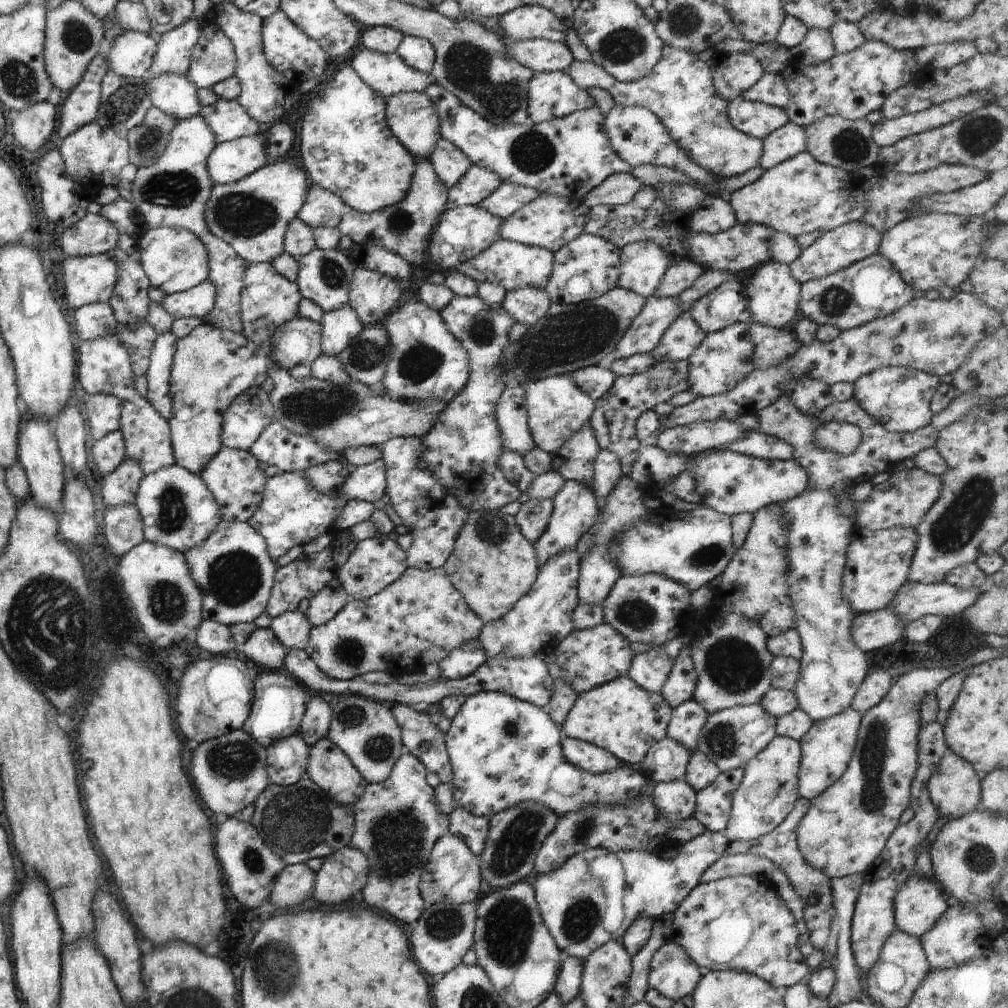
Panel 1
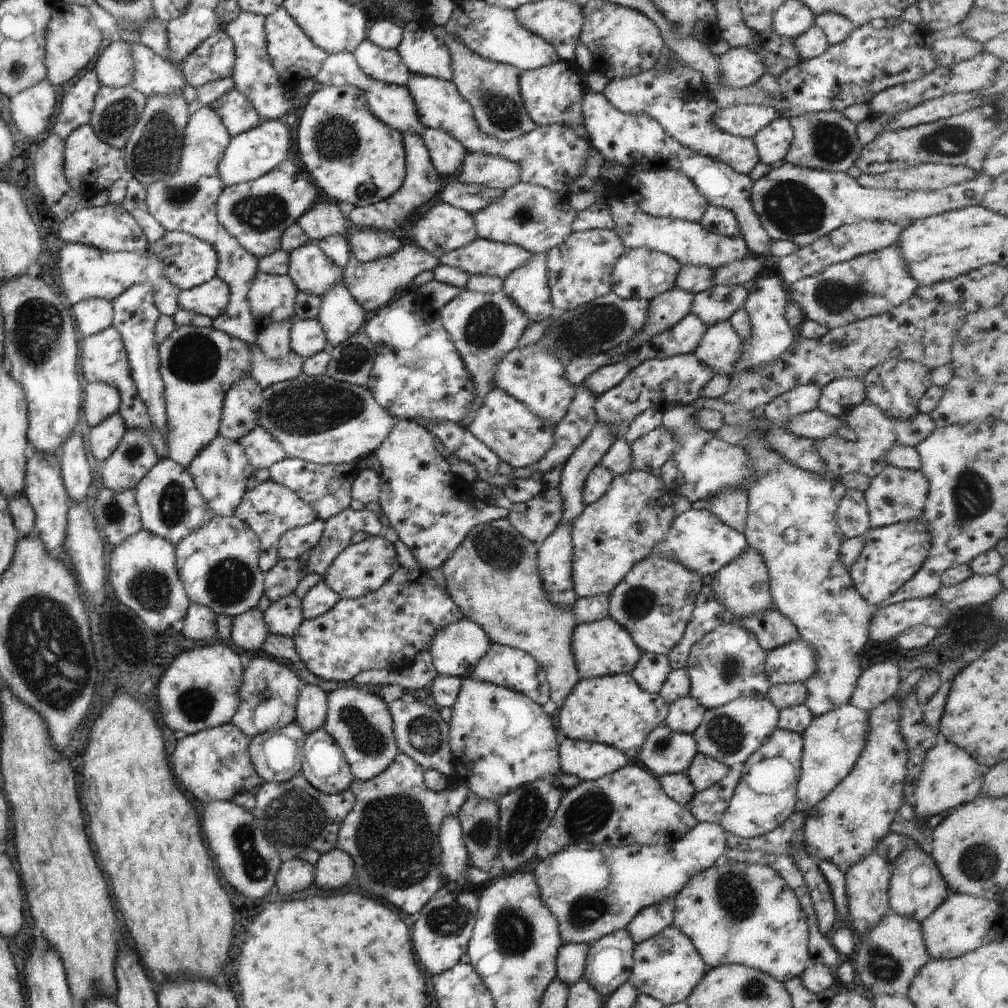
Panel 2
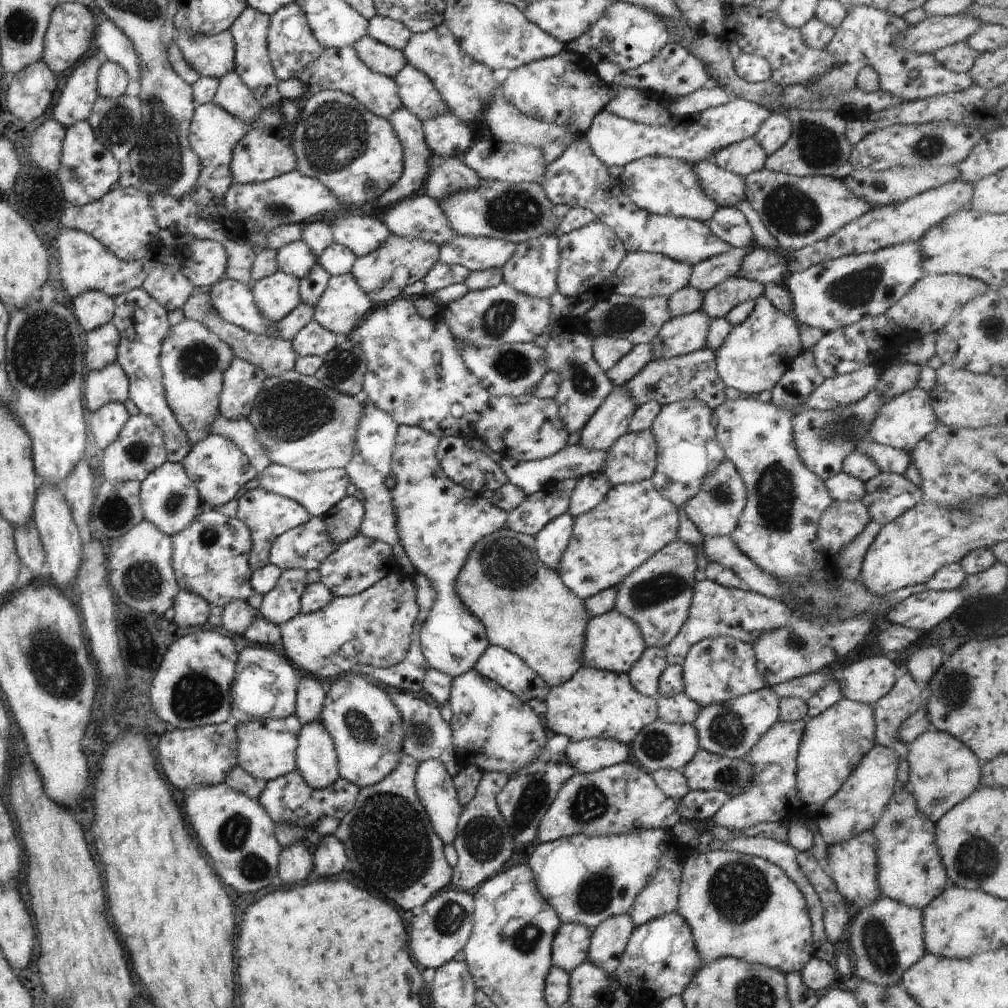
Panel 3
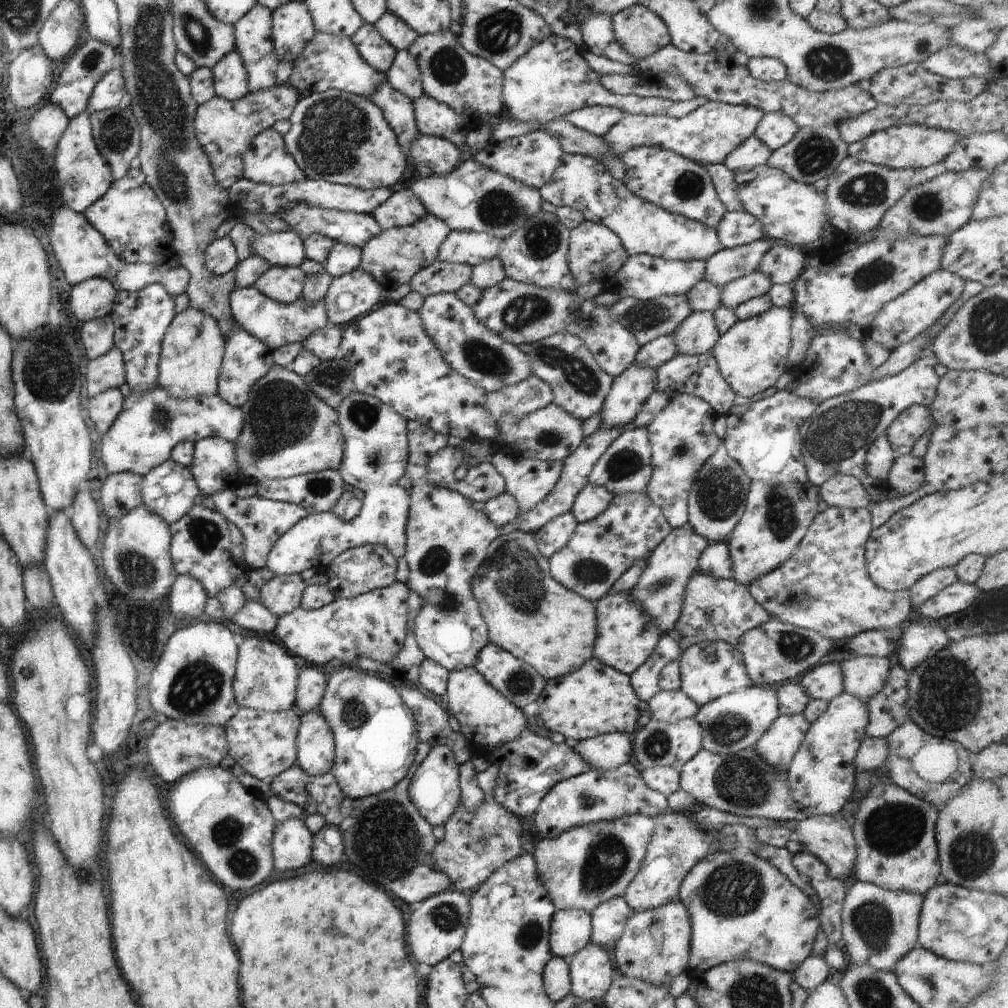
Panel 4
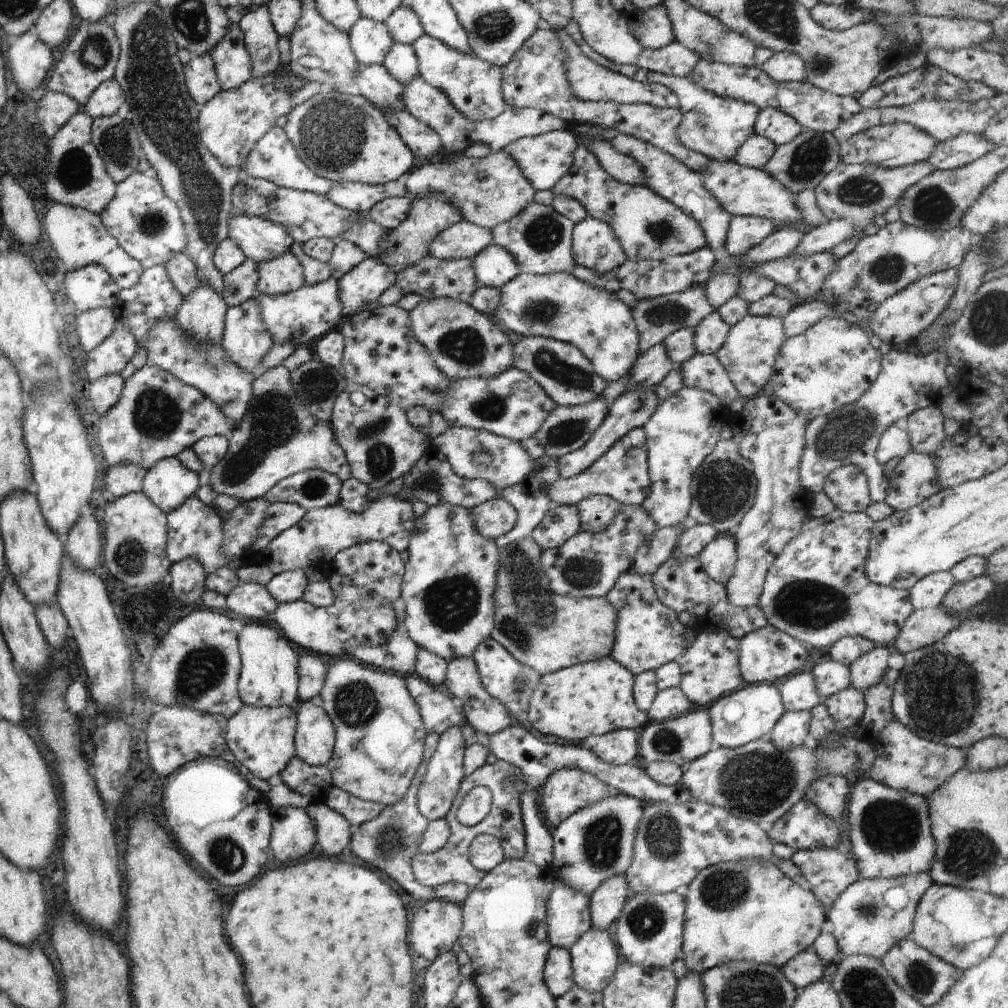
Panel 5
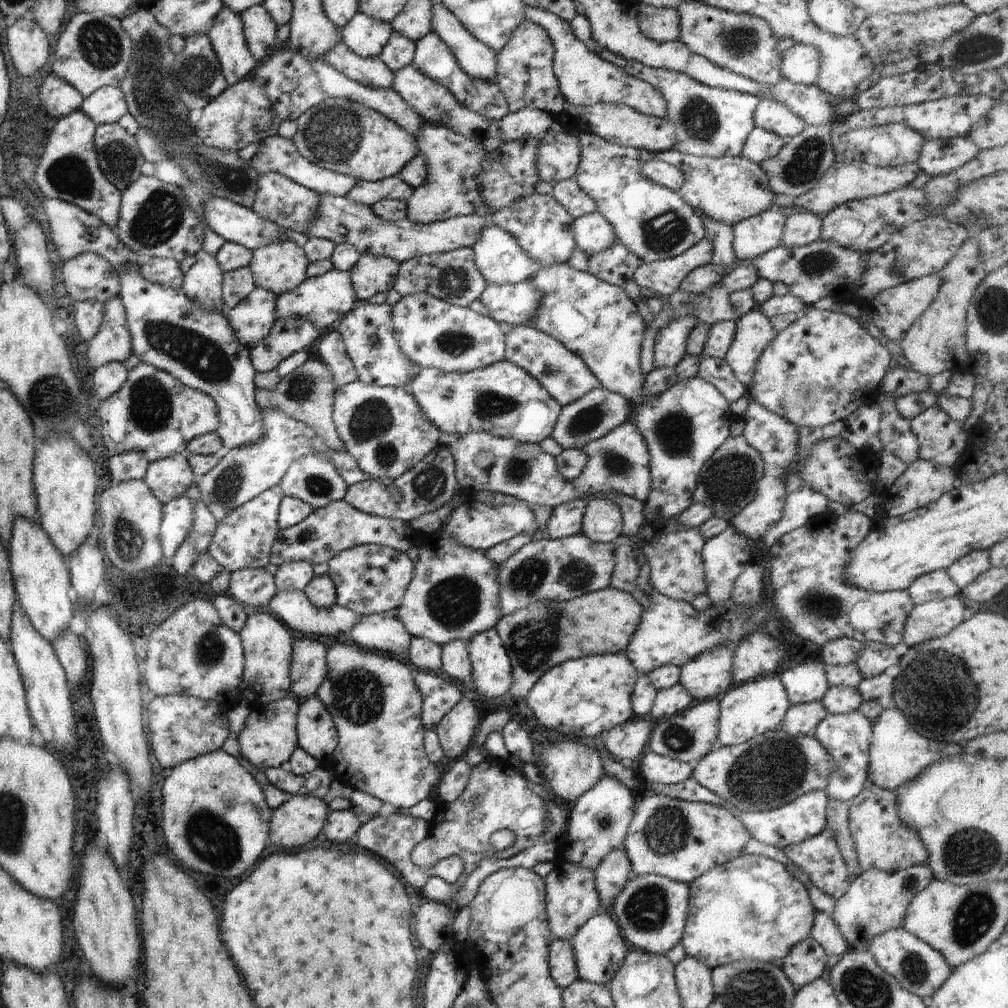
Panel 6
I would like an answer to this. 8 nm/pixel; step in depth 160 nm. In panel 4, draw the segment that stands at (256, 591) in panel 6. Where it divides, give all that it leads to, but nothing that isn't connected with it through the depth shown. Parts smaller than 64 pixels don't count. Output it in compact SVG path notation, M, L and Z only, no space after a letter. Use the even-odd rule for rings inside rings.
M246 600L233 615L231 622L235 629L246 630L247 634L271 635L276 625L276 616L258 600Z

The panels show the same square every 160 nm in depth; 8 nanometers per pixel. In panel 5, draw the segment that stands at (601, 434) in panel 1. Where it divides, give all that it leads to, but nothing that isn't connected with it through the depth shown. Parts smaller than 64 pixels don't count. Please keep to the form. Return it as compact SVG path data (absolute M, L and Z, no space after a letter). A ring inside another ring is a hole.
M696 353L691 359L679 365L679 374L684 386L699 388L713 394L725 407L740 399L737 390L729 382L725 370L714 355Z

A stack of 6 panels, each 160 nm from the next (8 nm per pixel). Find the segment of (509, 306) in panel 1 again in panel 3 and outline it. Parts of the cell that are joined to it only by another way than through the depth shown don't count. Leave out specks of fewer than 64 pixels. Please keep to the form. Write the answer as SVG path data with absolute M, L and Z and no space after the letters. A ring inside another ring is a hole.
M556 234L541 235L536 239L517 243L511 258L500 268L502 281L524 296L548 300L556 289L558 258L559 243Z

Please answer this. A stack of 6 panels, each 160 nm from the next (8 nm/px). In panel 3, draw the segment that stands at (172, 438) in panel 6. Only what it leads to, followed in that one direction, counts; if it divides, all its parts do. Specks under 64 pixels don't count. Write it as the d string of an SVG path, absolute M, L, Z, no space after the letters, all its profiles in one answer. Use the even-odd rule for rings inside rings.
M144 414L128 415L117 438L104 448L102 453L102 477L105 481L120 483L141 482L154 468L166 461L166 450L162 443L161 431ZM218 414L208 428L208 434L224 436L236 444L257 473L270 463L268 452L261 446L247 419L227 420Z

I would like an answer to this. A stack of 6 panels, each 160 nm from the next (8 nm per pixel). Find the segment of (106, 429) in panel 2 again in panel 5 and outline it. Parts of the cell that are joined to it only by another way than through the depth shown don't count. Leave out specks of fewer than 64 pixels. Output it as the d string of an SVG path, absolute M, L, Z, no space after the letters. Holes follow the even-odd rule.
M107 373L107 376L89 381L83 391L93 403L93 411L101 416L117 402L123 386L124 381L118 373Z

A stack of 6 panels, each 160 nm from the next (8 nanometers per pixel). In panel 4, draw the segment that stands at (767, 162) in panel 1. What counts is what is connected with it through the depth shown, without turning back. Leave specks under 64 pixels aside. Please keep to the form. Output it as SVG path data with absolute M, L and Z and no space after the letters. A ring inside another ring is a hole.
M779 111L765 112L754 129L754 136L769 151L775 151L789 143L797 134L798 127Z

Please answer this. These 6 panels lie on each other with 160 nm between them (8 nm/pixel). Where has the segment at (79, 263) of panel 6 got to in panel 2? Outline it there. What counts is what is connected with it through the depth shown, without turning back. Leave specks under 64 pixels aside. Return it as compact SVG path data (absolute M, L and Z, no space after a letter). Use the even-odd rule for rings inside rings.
M85 299L69 306L81 336L88 337L112 326L112 306L103 299Z

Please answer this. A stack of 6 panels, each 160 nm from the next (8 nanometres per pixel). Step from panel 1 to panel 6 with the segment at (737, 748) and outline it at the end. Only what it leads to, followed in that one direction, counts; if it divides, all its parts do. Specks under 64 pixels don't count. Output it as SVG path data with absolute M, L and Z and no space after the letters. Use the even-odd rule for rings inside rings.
M778 674L764 676L759 680L749 680L739 685L733 684L722 696L719 702L719 730L717 740L722 746L742 744L755 736L777 729L785 712L790 708L789 700Z

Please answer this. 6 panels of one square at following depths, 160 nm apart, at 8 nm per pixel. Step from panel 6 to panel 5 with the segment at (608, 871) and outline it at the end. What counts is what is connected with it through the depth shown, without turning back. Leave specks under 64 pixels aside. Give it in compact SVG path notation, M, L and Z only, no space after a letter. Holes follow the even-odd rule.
M624 874L605 878L589 896L589 915L592 928L606 930L619 917L625 900L631 898Z

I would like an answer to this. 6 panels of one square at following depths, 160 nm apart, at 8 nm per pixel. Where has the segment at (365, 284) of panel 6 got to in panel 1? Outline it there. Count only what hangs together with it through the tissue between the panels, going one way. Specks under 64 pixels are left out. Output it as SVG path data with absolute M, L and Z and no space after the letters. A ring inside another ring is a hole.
M347 303L341 304L335 310L325 312L319 318L318 324L321 328L321 355L335 358L362 330L362 325Z

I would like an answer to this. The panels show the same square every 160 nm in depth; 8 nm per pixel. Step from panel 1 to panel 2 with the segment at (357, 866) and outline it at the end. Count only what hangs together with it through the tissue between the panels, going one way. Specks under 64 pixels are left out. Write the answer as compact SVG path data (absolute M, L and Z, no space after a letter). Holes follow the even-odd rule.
M337 848L320 854L313 867L315 886L321 890L339 890L353 876L351 859Z

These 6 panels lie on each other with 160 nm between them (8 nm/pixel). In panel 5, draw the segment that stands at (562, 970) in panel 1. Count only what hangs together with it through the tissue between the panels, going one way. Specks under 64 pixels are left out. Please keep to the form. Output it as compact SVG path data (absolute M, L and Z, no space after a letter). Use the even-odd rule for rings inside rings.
M554 878L553 890L545 904L547 943L569 949L591 927L589 896Z

